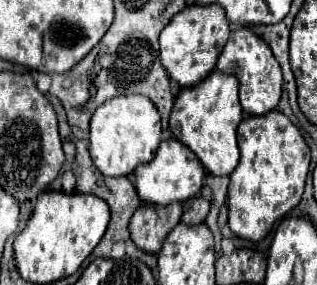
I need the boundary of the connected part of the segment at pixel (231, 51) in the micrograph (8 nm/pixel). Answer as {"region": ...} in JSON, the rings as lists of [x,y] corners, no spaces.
{"region":[[[244,27],[244,29],[230,33],[230,39],[220,53],[216,69],[222,73],[234,75],[240,81],[240,103],[246,113],[266,115],[268,111],[276,109],[276,105],[280,101],[280,93],[282,93],[282,71],[270,51],[270,47],[258,35],[254,35],[250,29]]]}

